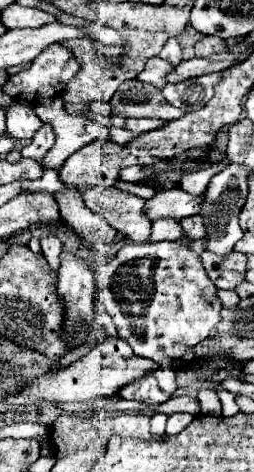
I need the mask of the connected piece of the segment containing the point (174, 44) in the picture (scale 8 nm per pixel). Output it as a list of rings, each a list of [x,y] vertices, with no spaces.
[[[169,38],[159,56],[161,56],[163,60],[167,60],[171,66],[177,66],[177,64],[181,62],[181,46],[179,46],[177,38]]]

